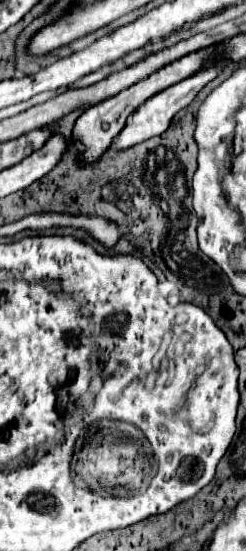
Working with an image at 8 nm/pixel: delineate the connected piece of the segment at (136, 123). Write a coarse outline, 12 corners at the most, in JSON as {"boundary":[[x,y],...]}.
{"boundary":[[223,66],[151,98],[117,136],[117,150],[163,134]]}

